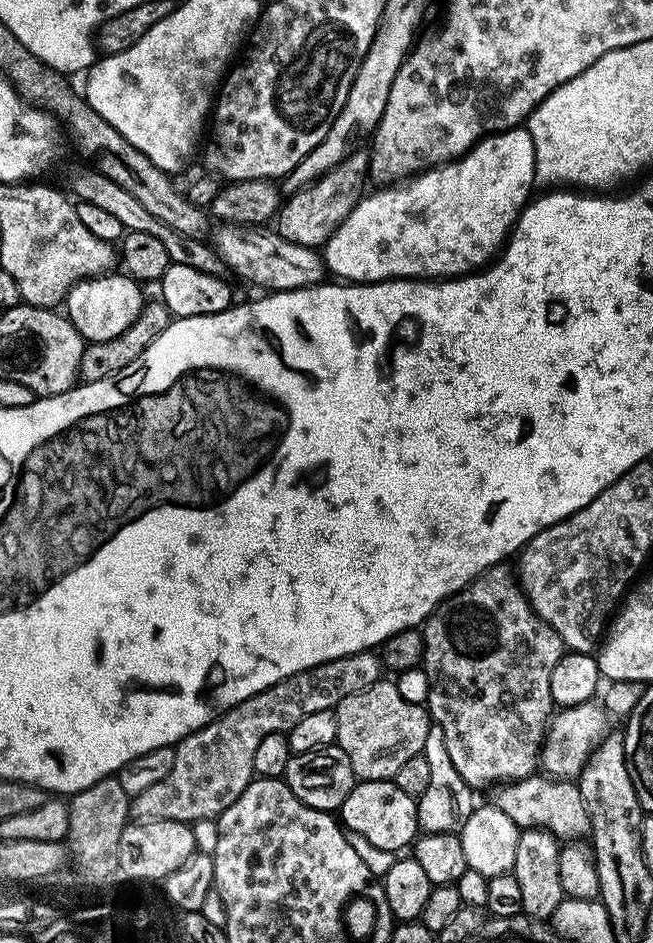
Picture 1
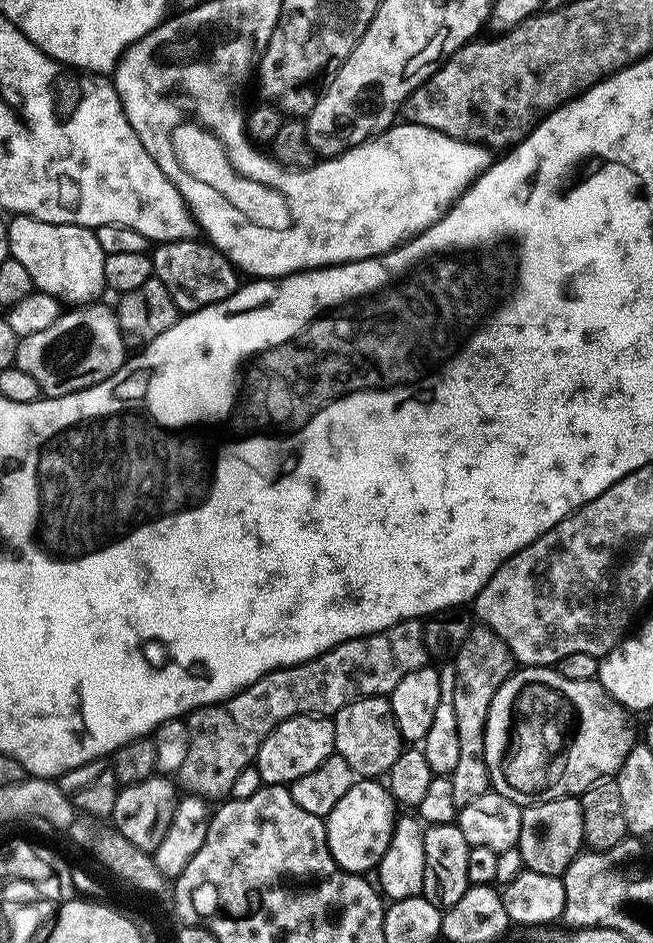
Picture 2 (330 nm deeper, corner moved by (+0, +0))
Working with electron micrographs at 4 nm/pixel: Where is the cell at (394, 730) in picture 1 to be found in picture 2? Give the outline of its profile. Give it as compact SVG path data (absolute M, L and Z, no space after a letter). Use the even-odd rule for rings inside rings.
M363 696L360 700L344 704L342 710L334 713L332 725L336 743L335 755L346 758L350 770L354 770L357 777L380 778L388 773L390 766L394 766L394 758L398 758L398 754L402 750L402 737L398 722L394 718L391 699L388 696Z

